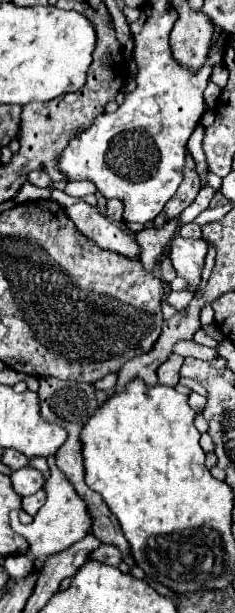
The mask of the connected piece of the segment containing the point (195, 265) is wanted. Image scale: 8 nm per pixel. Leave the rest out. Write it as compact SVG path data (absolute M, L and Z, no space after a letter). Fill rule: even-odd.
M176 236L170 242L170 262L176 274L188 280L192 292L198 288L204 256L206 256L206 244L202 240L186 240Z

